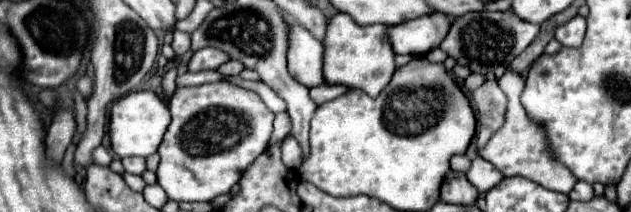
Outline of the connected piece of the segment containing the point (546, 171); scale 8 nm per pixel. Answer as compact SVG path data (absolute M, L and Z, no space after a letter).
M508 69L500 79L498 79L498 85L502 87L502 91L506 93L508 97L508 111L506 111L506 121L504 121L504 127L492 135L492 139L488 141L488 145L480 151L480 155L490 161L494 167L498 167L498 171L502 171L504 177L514 177L514 175L520 175L520 177L526 177L534 183L540 183L542 187L546 189L552 189L552 191L560 191L560 193L570 193L574 183L578 181L570 169L564 167L564 163L558 163L550 149L548 149L548 137L546 137L546 131L540 123L532 121L528 115L526 115L526 109L522 107L520 103L520 95L524 91L524 77L518 73L518 71L512 71Z

